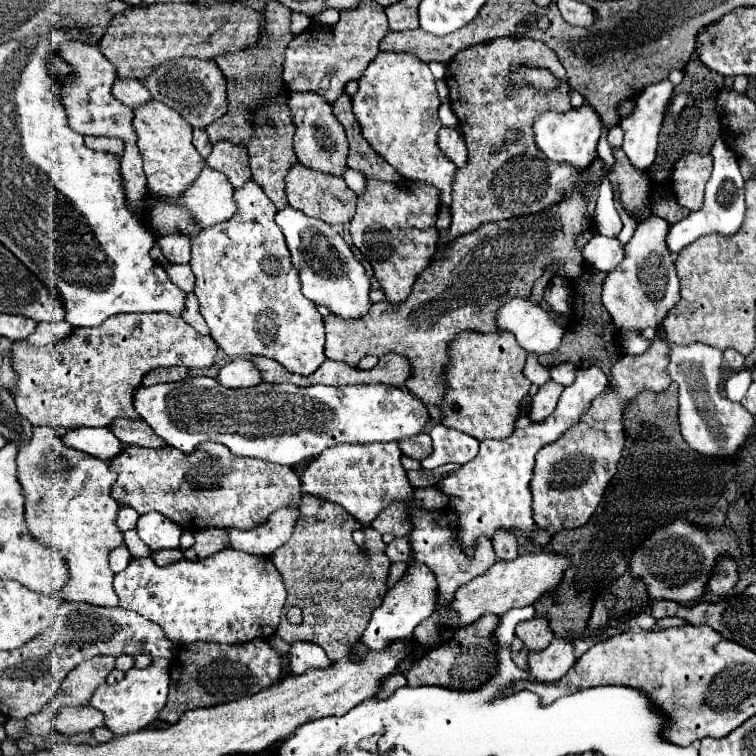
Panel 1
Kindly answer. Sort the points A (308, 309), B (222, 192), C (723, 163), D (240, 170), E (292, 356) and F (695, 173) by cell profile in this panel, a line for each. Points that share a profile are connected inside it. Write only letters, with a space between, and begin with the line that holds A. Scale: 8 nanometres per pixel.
A E
B
C
D
F

